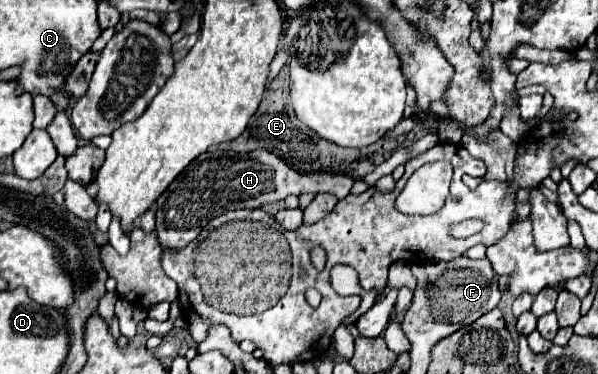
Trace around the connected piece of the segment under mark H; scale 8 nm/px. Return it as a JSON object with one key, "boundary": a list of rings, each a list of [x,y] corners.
{"boundary":[[[257,149],[251,153],[235,151],[205,151],[191,165],[177,175],[177,179],[167,187],[167,191],[155,203],[157,217],[157,237],[163,251],[181,251],[191,241],[195,241],[201,229],[215,217],[235,211],[235,209],[257,209],[269,203],[283,201],[289,195],[303,193],[331,193],[337,199],[345,199],[353,179],[347,175],[333,173],[311,173],[303,175],[291,169],[281,157],[267,149]]]}

